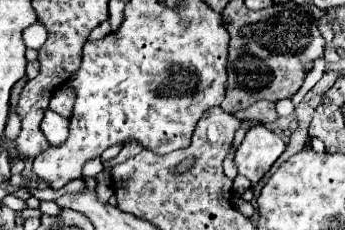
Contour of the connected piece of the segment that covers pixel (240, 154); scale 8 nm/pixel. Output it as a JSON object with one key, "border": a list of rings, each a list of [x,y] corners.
{"border":[[[265,126],[247,130],[241,146],[235,152],[235,166],[239,174],[247,176],[251,184],[257,184],[283,154],[285,142]]]}

